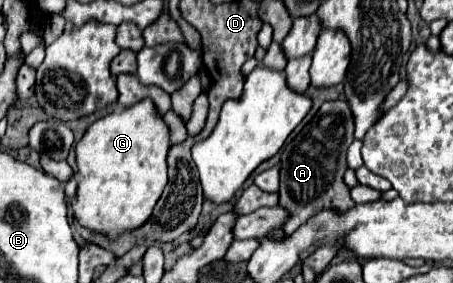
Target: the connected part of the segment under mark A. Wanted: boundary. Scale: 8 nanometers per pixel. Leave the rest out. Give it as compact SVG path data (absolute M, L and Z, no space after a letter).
M325 101L321 105L321 109L317 111L317 115L313 117L313 121L307 125L305 133L301 135L301 141L291 141L291 147L285 147L281 151L281 161L279 161L279 205L283 205L283 209L287 209L289 217L287 223L283 225L285 233L293 233L295 229L299 229L299 225L303 225L303 221L309 221L311 217L315 217L315 213L323 211L323 209L339 209L341 213L345 209L351 209L355 203L349 197L349 189L343 183L343 173L347 171L347 163L345 163L345 153L349 149L349 145L353 143L353 113L347 105L347 101Z

